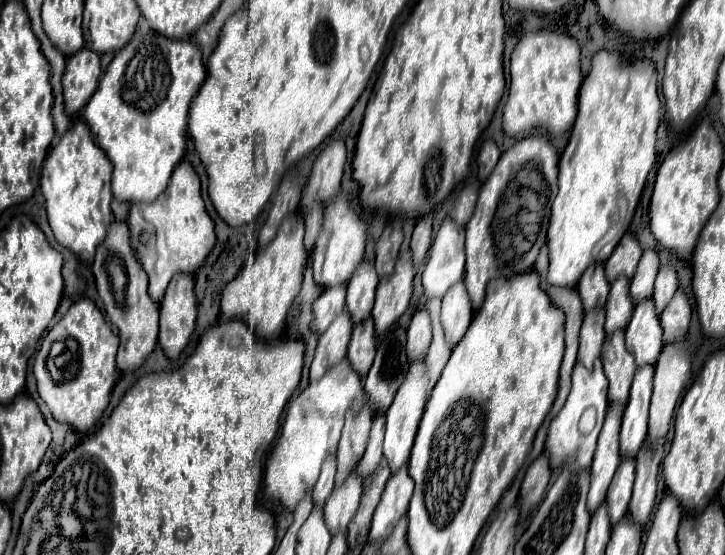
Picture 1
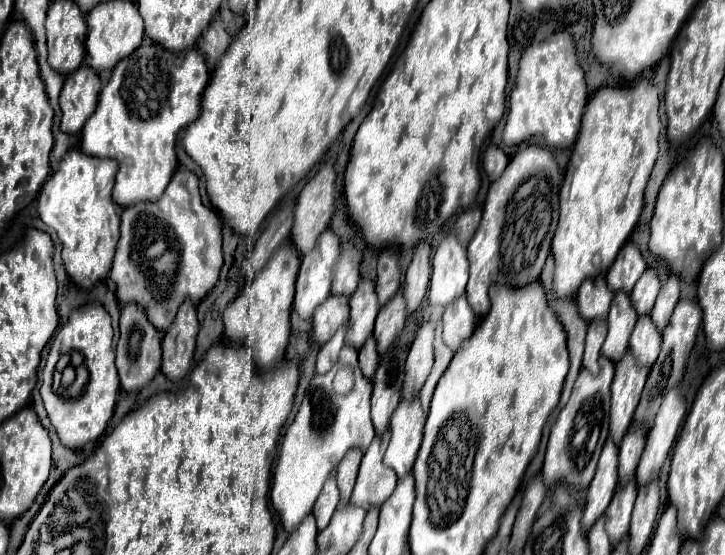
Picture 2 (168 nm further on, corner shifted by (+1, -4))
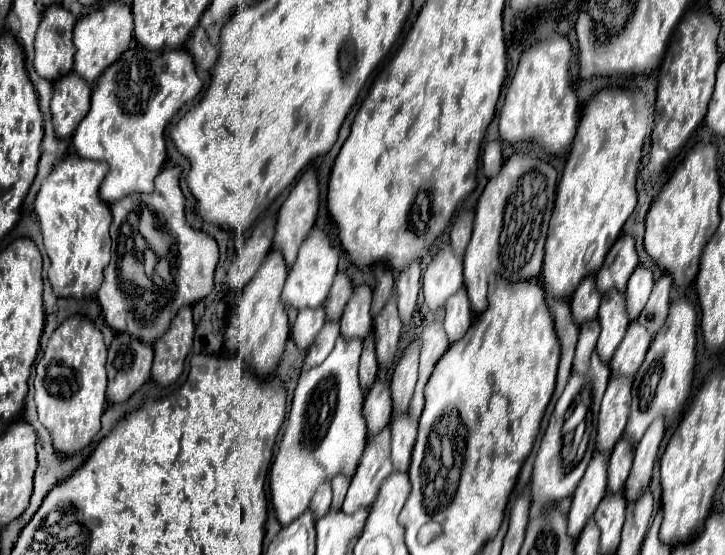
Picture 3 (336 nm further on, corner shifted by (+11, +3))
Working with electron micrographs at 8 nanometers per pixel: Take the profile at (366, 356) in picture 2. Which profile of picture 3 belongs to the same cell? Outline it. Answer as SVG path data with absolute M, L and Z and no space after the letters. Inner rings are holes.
M369 334L363 340L363 352L361 352L361 362L359 362L359 382L363 392L367 392L377 376L377 358L375 358L375 344L373 344L373 334Z

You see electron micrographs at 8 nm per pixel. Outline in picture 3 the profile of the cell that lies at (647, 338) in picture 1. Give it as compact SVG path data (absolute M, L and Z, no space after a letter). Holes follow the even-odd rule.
M631 322L623 342L619 344L609 364L611 374L613 376L633 376L641 368L645 354L649 350L649 344L651 344L651 334L647 332L647 328L641 326L639 322Z

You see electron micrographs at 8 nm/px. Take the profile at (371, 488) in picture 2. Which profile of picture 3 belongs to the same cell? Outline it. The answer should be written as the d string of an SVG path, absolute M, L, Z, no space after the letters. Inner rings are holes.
M389 428L381 430L377 436L369 436L357 472L347 490L343 512L353 514L357 508L369 508L375 502L379 486L393 472L389 452Z

